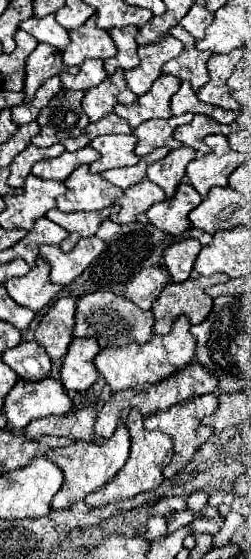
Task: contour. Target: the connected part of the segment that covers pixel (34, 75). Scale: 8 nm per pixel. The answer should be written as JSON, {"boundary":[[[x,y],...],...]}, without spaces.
{"boundary":[[[39,44],[35,52],[27,58],[27,74],[25,74],[25,100],[33,100],[37,88],[41,88],[49,78],[59,76],[63,72],[77,74],[77,68],[69,68],[61,60],[61,52],[49,44]]]}

